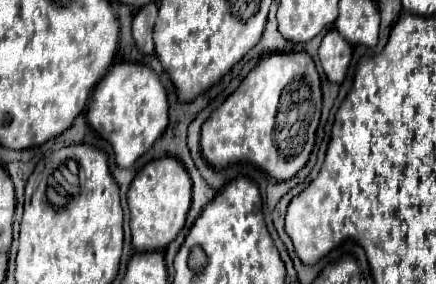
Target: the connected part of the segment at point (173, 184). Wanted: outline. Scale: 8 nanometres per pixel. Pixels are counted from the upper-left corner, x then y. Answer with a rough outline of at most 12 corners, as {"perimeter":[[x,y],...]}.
{"perimeter":[[148,162],[128,190],[132,246],[164,250],[184,228],[192,180]]}

